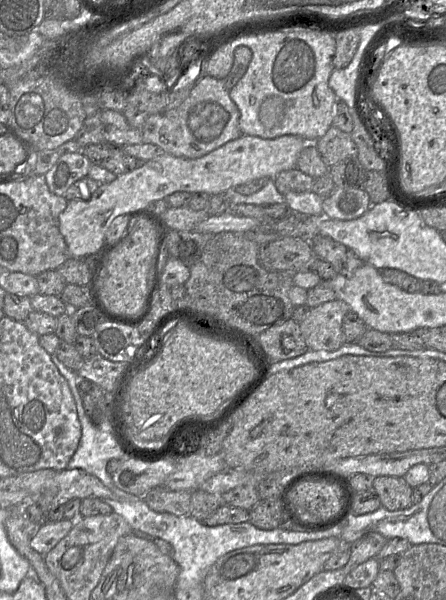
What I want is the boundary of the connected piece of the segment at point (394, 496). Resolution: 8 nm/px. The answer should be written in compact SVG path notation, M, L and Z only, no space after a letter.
M374 477L373 489L381 505L390 511L409 508L413 504L413 489L404 477Z

